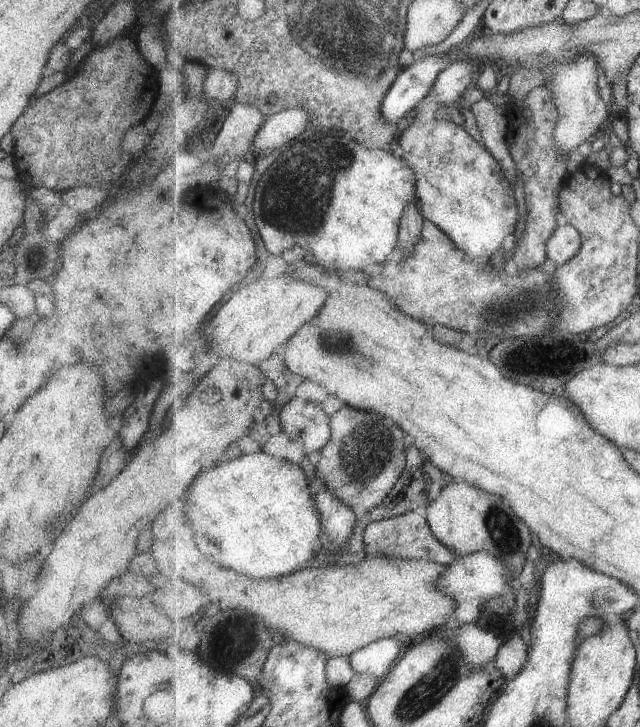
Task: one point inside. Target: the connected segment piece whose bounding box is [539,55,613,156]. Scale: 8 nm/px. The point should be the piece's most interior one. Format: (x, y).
(575, 85)

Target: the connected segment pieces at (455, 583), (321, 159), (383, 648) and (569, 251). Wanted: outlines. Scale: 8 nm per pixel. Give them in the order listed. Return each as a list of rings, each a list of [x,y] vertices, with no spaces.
[[[477,551],[468,555],[460,555],[450,565],[446,565],[446,571],[438,578],[438,589],[447,596],[457,601],[454,616],[467,624],[475,622],[481,614],[481,604],[494,596],[501,596],[509,588],[509,576],[511,572],[505,565],[489,551]]]
[[[319,133],[315,137],[295,143],[289,150],[285,149],[285,154],[281,154],[275,164],[269,168],[260,178],[255,188],[255,199],[253,207],[250,210],[255,216],[255,223],[259,229],[260,236],[263,237],[267,251],[275,253],[275,256],[285,258],[289,264],[298,260],[304,260],[307,263],[321,265],[325,269],[334,271],[363,270],[369,264],[379,264],[383,266],[385,262],[398,250],[398,240],[400,237],[400,224],[404,210],[411,203],[416,202],[416,192],[418,189],[418,180],[414,168],[404,159],[403,156],[393,156],[391,152],[385,149],[370,149],[357,141],[351,140],[343,134]]]
[[[385,637],[372,642],[349,656],[352,670],[356,673],[386,674],[400,660],[402,652],[412,643],[402,637]]]
[[[567,222],[566,225],[555,229],[554,235],[549,239],[546,247],[548,258],[557,267],[562,267],[581,250],[581,233],[578,228]]]

